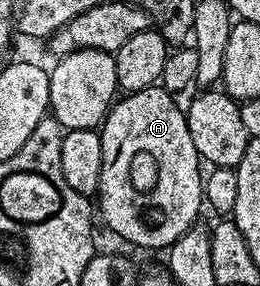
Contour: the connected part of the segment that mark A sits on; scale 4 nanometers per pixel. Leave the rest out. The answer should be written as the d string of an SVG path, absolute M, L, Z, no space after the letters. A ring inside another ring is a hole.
M157 84L135 93L126 93L123 98L123 101L122 98L115 100L110 106L106 120L100 126L104 159L96 205L100 210L101 220L102 217L106 220L107 227L116 236L123 237L142 249L166 251L172 243L176 243L176 239L180 239L180 235L184 235L184 231L188 231L199 220L198 212L204 209L204 169L192 143L192 135L188 135L183 106L174 102L174 93Z

